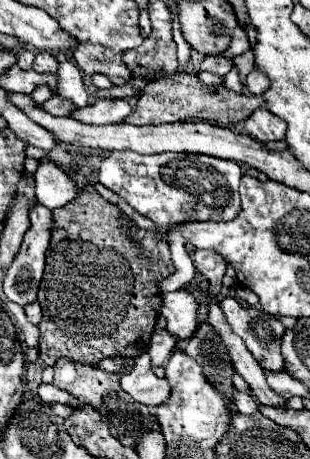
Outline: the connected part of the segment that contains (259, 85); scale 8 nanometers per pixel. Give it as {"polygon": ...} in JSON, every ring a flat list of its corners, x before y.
{"polygon":[[251,71,247,77,247,89,255,95,263,95,265,89,269,89,269,77,265,77,265,73]]}

